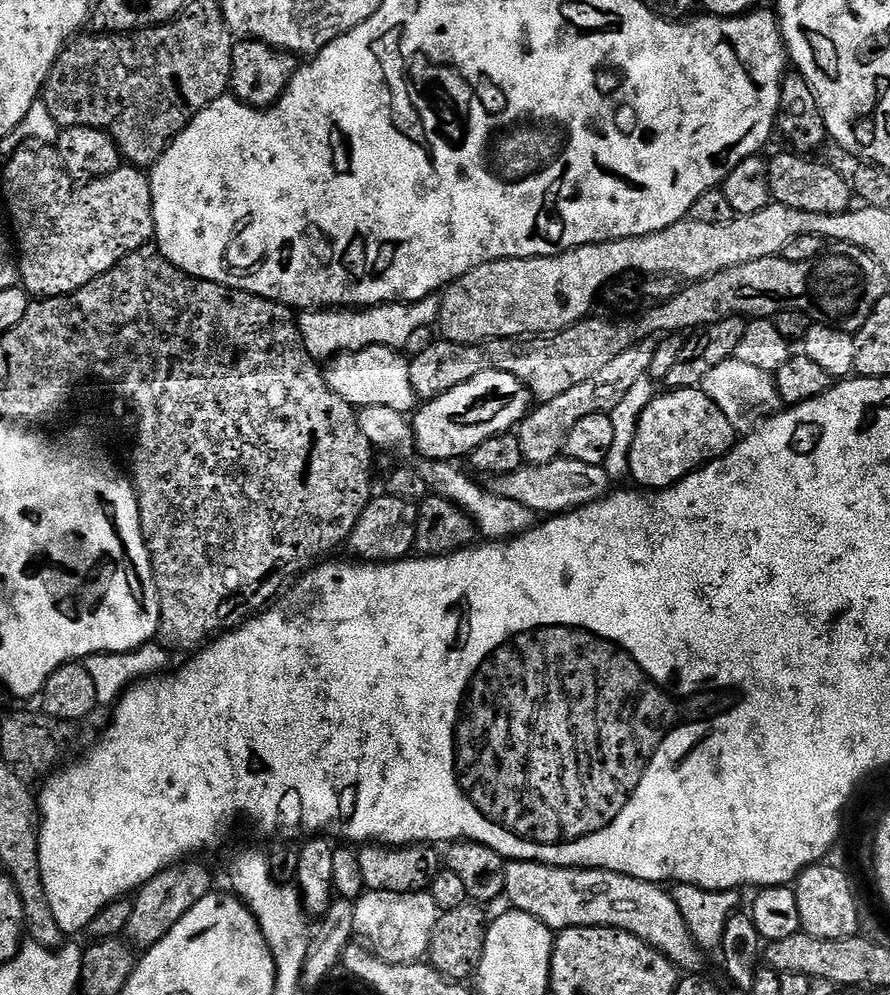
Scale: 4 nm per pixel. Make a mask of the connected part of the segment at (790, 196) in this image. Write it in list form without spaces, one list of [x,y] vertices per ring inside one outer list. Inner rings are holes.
[[[783,150],[768,160],[770,190],[775,203],[790,206],[790,210],[806,210],[810,214],[842,214],[854,204],[854,193],[847,175],[843,176],[828,164],[819,164],[816,158]]]

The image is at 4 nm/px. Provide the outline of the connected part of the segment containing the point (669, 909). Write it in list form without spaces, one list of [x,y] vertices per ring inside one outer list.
[[[513,860],[505,863],[504,869],[504,896],[515,911],[530,914],[553,930],[617,928],[642,938],[685,973],[701,971],[705,953],[690,934],[671,891],[661,885],[617,872],[603,872],[601,868],[559,868],[536,860]]]

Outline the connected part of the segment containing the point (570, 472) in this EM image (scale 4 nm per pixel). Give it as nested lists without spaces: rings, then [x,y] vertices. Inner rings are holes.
[[[557,458],[545,464],[528,464],[505,476],[495,477],[491,481],[490,491],[513,502],[522,502],[522,506],[534,514],[559,514],[581,508],[608,495],[610,479],[603,466],[586,466],[586,462]]]

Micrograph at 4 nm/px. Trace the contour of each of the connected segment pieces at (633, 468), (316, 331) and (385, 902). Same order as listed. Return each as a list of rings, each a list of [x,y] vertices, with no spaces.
[[[703,387],[674,388],[656,394],[642,410],[630,447],[629,470],[641,489],[659,490],[697,472],[711,460],[719,460],[738,439],[730,418],[704,393]]]
[[[433,294],[412,304],[377,304],[359,310],[304,310],[298,316],[300,337],[305,350],[317,362],[327,362],[341,352],[357,352],[379,344],[400,350],[418,327],[432,328],[439,321],[440,301],[441,297]]]
[[[365,891],[355,905],[355,935],[381,960],[387,964],[415,964],[427,957],[430,938],[441,913],[431,891],[410,894]]]

